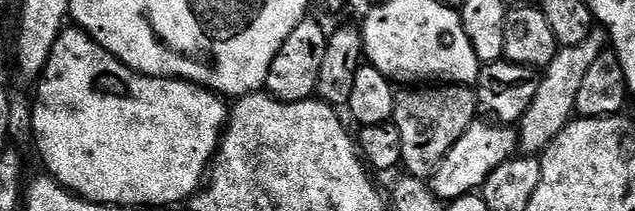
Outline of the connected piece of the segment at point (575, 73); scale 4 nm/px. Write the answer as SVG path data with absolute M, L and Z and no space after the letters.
M594 29L583 41L579 41L579 45L561 47L555 53L555 61L551 61L551 65L543 68L537 80L535 97L527 113L521 118L517 131L517 142L526 156L540 156L545 148L555 141L555 137L559 137L561 130L571 122L575 115L575 97L579 93L584 77L590 65L595 62L595 57L599 57L599 53L606 50L607 36L604 30Z

